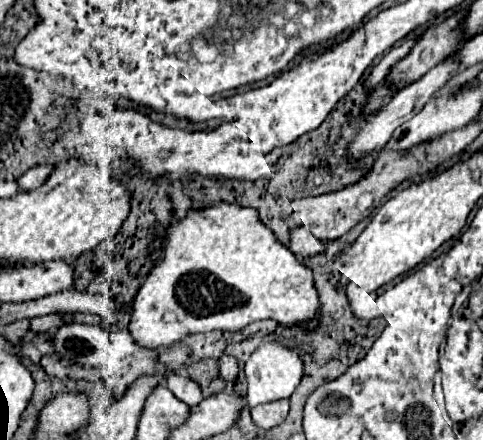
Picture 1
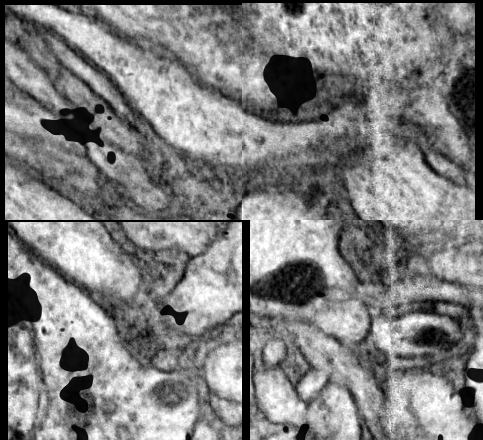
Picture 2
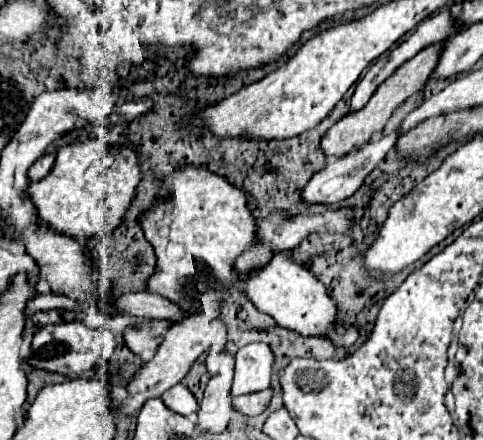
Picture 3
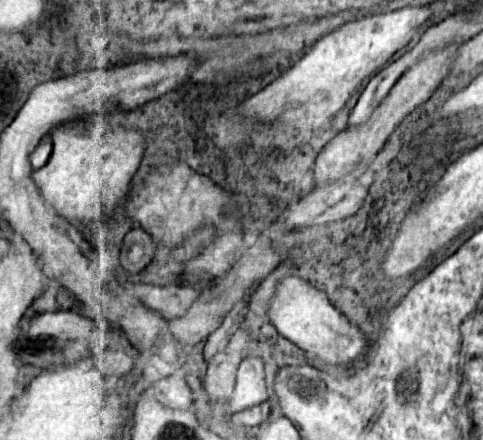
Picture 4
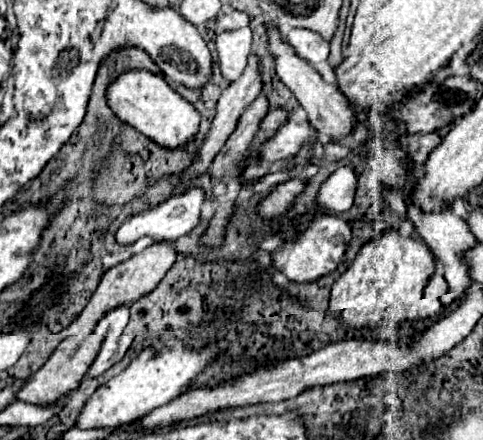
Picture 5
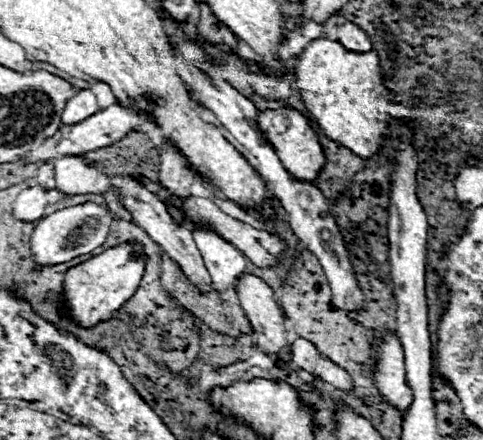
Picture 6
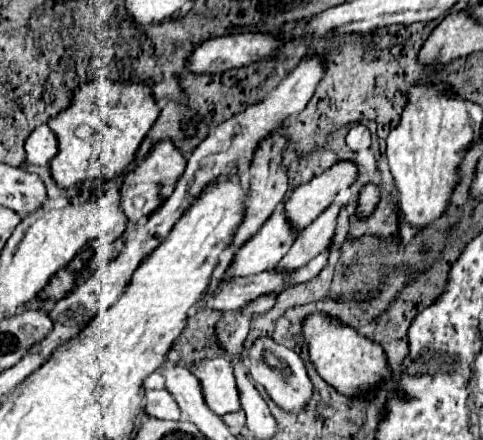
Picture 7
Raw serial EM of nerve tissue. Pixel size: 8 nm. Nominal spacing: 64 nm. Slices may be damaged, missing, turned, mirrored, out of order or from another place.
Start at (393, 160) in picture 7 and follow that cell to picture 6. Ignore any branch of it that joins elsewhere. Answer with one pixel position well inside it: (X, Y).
(271, 408)

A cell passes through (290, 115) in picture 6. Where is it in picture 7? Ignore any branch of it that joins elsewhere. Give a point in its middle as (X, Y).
(143, 192)

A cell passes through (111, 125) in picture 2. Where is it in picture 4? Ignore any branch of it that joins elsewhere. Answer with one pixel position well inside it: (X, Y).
(354, 149)

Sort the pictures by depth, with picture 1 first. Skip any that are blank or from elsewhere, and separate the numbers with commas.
1, 2, 3, 4, 5, 6, 7

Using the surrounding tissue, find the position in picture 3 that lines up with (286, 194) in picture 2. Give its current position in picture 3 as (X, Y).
(185, 181)

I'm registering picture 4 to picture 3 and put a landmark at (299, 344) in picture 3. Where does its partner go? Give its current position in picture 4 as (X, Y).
(302, 354)

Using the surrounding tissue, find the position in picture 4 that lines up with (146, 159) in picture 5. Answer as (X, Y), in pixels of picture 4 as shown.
(329, 281)

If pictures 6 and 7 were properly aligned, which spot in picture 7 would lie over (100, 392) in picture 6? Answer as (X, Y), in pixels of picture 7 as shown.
(439, 323)

